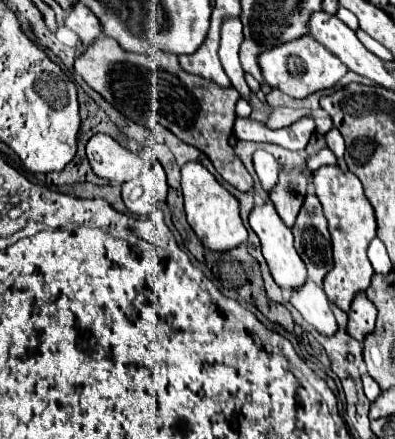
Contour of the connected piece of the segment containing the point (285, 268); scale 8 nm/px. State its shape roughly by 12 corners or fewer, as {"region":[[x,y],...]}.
{"region":[[271,202],[255,206],[249,226],[261,240],[273,280],[285,288],[307,280],[293,234]]}

